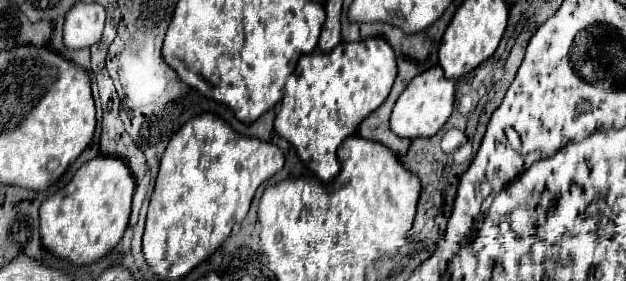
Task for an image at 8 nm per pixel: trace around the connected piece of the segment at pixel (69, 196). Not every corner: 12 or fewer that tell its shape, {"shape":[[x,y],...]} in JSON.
{"shape":[[97,155],[41,203],[43,245],[77,265],[121,241],[135,179]]}

